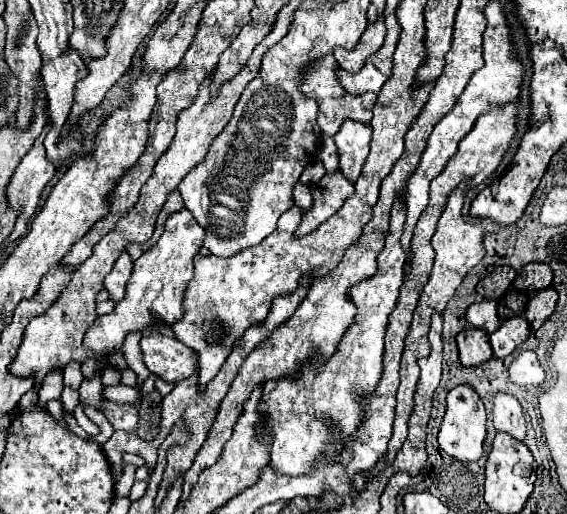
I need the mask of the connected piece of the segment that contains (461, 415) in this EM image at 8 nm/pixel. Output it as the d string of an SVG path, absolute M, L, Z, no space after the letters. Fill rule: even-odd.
M459 385L449 391L447 395L447 413L441 423L437 441L439 447L457 461L469 463L479 459L479 449L483 449L485 439L485 405L479 395L469 385Z

